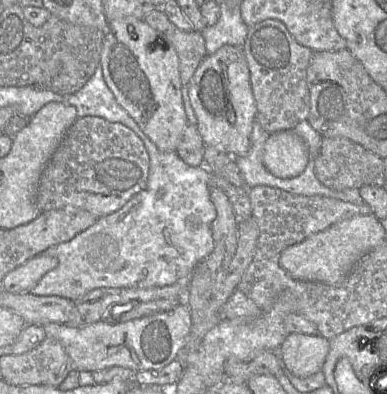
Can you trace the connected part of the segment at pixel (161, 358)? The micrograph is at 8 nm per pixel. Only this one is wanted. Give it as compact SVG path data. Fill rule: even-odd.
M185 302L173 310L131 319L108 322L104 319L84 327L49 322L43 325L47 336L56 338L70 356L74 369L97 371L112 366L134 372L159 369L169 364L183 349L192 326L191 311Z

